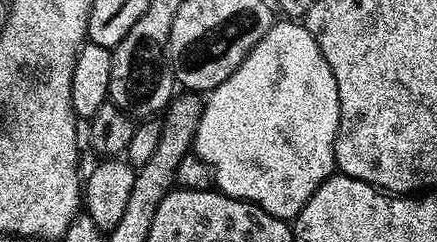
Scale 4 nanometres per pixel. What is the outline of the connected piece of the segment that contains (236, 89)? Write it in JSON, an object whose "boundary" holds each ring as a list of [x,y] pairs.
{"boundary":[[[278,20],[268,28],[268,32],[260,40],[260,44],[256,44],[256,48],[252,48],[252,52],[248,52],[248,56],[242,61],[240,68],[236,68],[236,72],[232,72],[232,76],[228,76],[228,80],[224,80],[224,84],[209,91],[202,107],[200,124],[196,128],[192,150],[200,160],[204,160],[204,164],[208,164],[212,168],[214,185],[221,193],[227,194],[229,198],[238,198],[241,202],[253,202],[255,206],[264,208],[264,212],[277,218],[293,220],[302,211],[304,204],[308,204],[308,200],[318,191],[320,184],[324,184],[327,178],[335,173],[334,141],[338,135],[339,124],[340,96],[337,94],[336,77],[332,74],[332,68],[328,66],[316,40],[301,21]]]}

